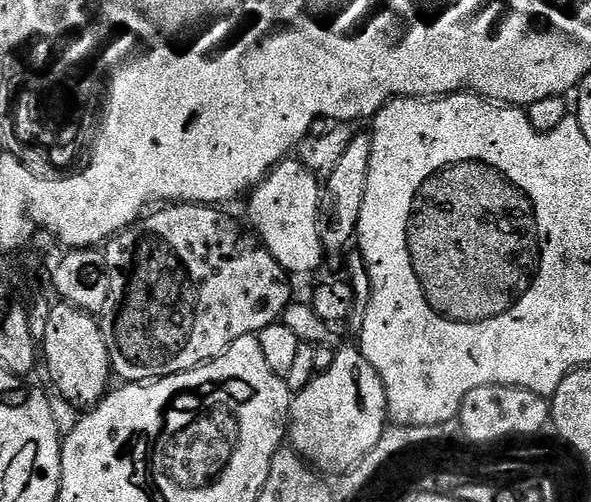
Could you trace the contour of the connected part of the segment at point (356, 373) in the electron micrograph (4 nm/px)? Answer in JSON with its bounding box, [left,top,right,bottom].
[287,347,389,473]

